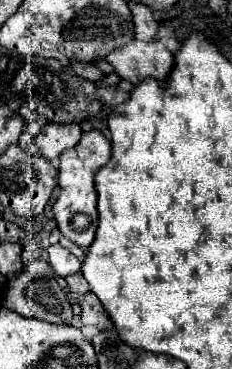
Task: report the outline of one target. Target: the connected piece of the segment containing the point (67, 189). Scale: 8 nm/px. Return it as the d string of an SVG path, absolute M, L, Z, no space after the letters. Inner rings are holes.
M92 129L82 135L78 147L64 151L60 155L60 171L58 171L58 185L60 185L60 195L52 207L54 217L58 221L58 229L62 231L64 237L74 241L80 249L88 249L96 227L98 227L98 213L96 213L96 187L94 187L94 175L98 169L110 161L112 157L112 143L108 137L104 137L100 131ZM84 231L90 233L84 233Z

